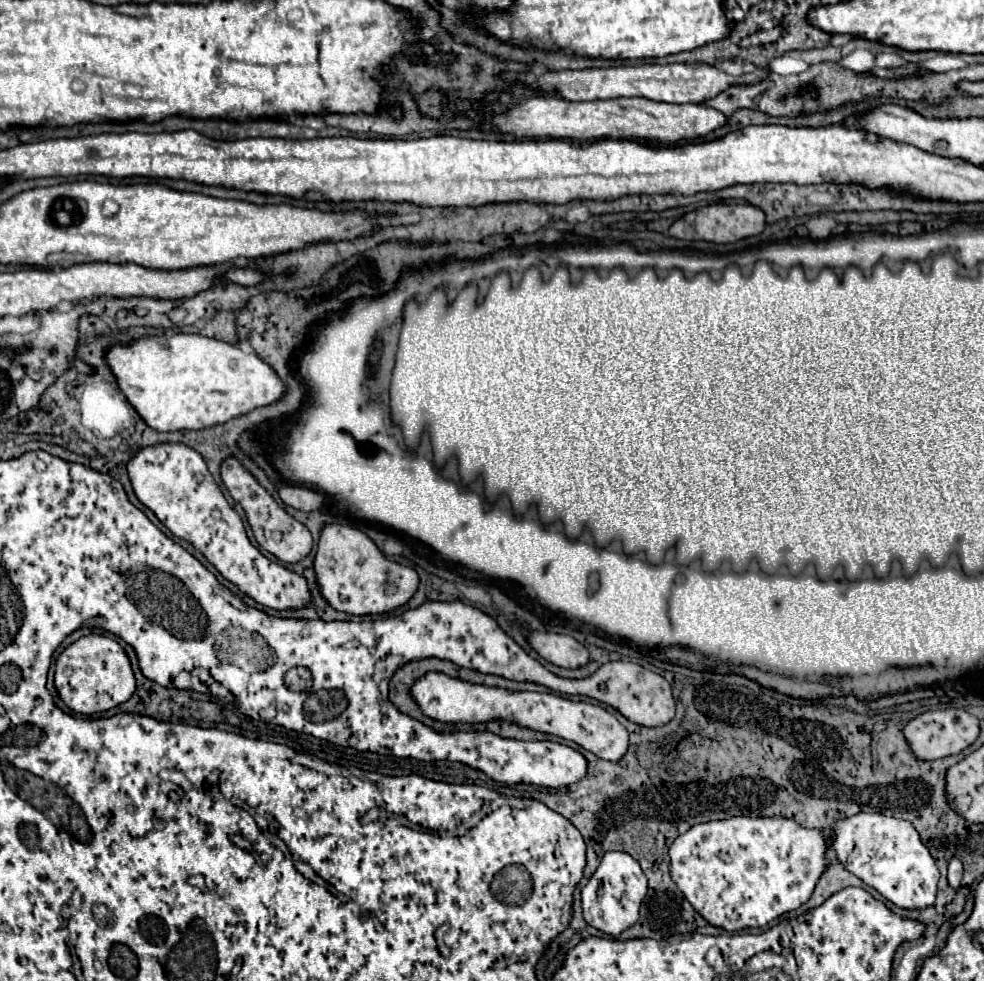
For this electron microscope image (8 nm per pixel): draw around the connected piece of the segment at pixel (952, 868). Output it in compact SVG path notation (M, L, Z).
M950 858L950 864L948 864L947 880L950 882L952 888L958 888L960 886L960 880L962 880L962 860L960 858Z

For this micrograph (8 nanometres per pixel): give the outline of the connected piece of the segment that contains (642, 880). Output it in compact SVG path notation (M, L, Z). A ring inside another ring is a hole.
M606 852L598 870L592 874L588 884L582 888L582 910L584 910L584 920L610 934L618 936L638 920L638 910L642 904L642 898L646 896L648 884L646 876L640 868L640 864L626 852Z

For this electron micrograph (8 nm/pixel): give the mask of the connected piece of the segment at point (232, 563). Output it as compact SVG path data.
M158 444L142 448L128 462L128 476L138 500L176 536L190 542L210 564L244 594L274 610L298 610L312 604L304 576L264 558L246 536L236 510L226 502L202 456L186 444Z

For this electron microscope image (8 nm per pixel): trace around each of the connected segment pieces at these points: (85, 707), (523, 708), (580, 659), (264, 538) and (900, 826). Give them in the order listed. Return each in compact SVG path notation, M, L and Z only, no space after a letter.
M90 634L68 646L56 660L54 678L58 696L76 714L98 714L106 712L118 704L124 704L136 690L136 680L130 662L120 648L120 644L108 636Z
M426 672L412 684L412 698L420 704L424 716L442 724L488 724L488 722L512 722L522 728L532 728L536 732L554 734L564 740L576 742L578 746L590 750L602 760L616 762L628 750L628 730L602 706L568 700L548 692L516 692L504 688L492 688L484 684L468 684L466 680L456 680L444 676L442 672Z
M528 630L526 640L544 660L562 666L562 668L578 668L588 662L588 650L576 642L572 636L550 634Z
M228 456L222 462L220 472L222 472L222 482L228 488L230 496L244 508L248 524L260 547L274 554L280 561L289 564L303 560L310 553L313 538L309 530L304 524L289 515L286 509L270 496L270 492L266 488L262 488L258 484L258 480L240 464L240 460L236 456Z
M860 812L838 822L834 836L832 846L836 848L846 870L876 888L892 904L904 910L924 910L934 904L940 872L912 822L888 818L884 814Z

